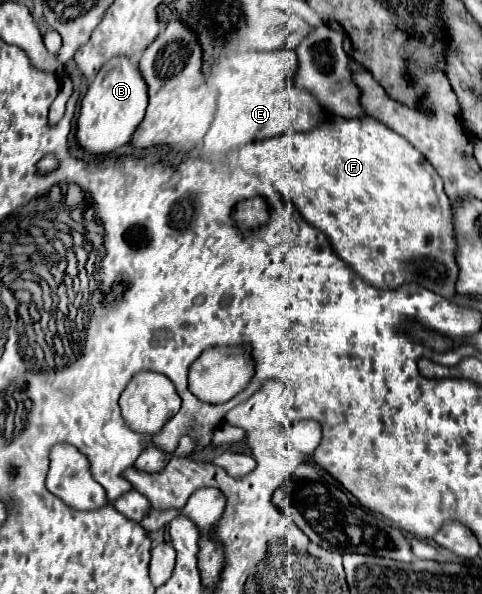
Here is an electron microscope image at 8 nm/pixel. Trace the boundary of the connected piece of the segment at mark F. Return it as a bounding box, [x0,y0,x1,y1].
[239,117,459,299]

